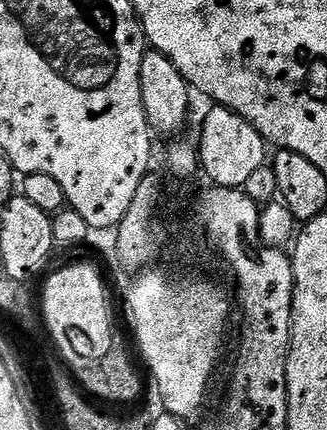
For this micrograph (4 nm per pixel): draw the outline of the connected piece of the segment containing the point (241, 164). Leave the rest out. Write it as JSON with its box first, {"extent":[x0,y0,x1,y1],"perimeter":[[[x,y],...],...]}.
{"extent":[199,105,267,190],"perimeter":[[[214,105],[213,110],[205,114],[205,123],[201,126],[201,142],[199,141],[199,166],[210,178],[213,186],[222,186],[228,190],[243,188],[251,175],[266,165],[267,143],[261,133],[243,116],[231,112],[225,106]]]}

